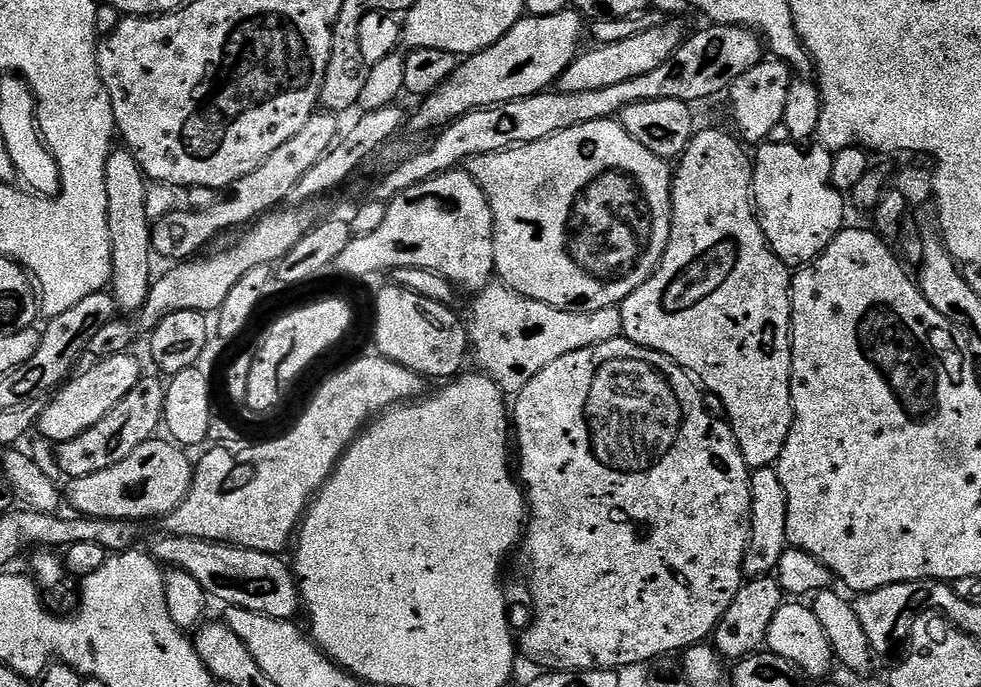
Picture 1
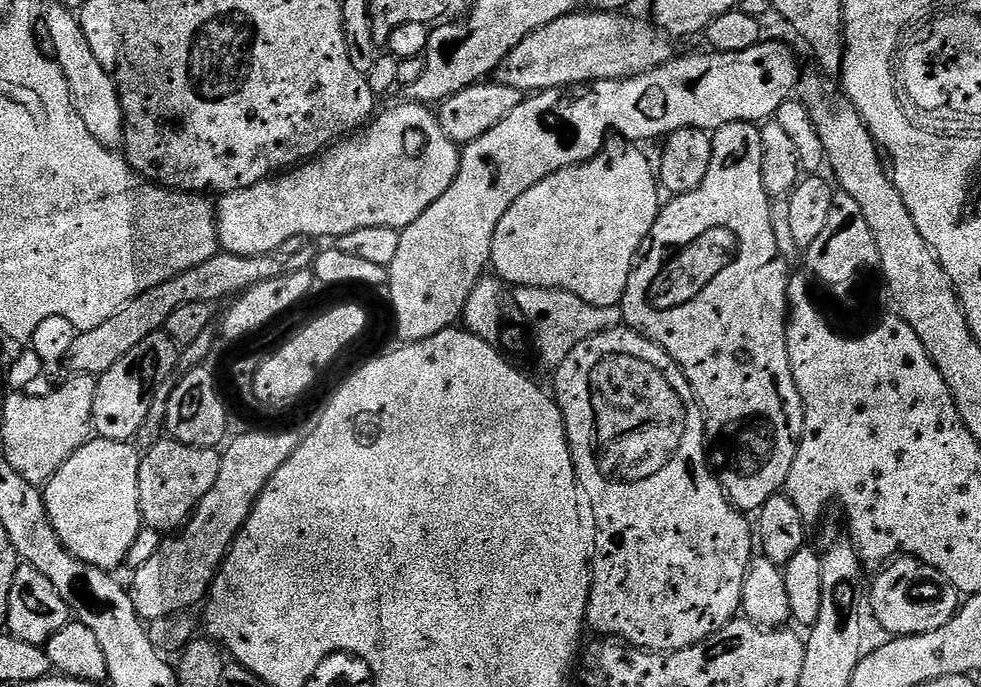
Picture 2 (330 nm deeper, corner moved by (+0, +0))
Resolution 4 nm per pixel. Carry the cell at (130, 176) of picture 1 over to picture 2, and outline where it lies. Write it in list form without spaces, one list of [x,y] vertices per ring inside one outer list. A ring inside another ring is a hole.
[[[52,4],[44,16],[44,28],[48,31],[49,42],[52,43],[51,55],[66,74],[70,94],[76,101],[76,109],[82,122],[86,122],[86,130],[90,130],[90,134],[94,134],[94,138],[98,138],[104,148],[123,149],[124,111],[120,91],[116,89],[114,78],[102,66],[102,62],[94,58],[94,50],[90,50],[90,42],[86,42],[86,34],[80,28],[77,13],[60,4]]]

